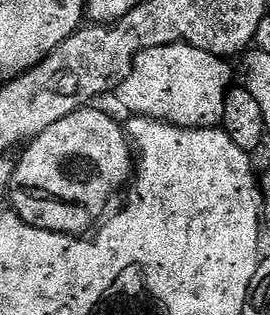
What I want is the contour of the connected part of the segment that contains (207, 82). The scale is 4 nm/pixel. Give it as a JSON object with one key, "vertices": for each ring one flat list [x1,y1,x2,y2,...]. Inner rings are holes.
{"vertices":[[184,42,147,48,133,59,133,69,118,86,115,96,116,99,121,99,122,106,133,116,155,118,180,128,215,128,221,123,223,102,234,83,233,72,225,64,228,63,222,57,212,56,209,52,192,48]]}

